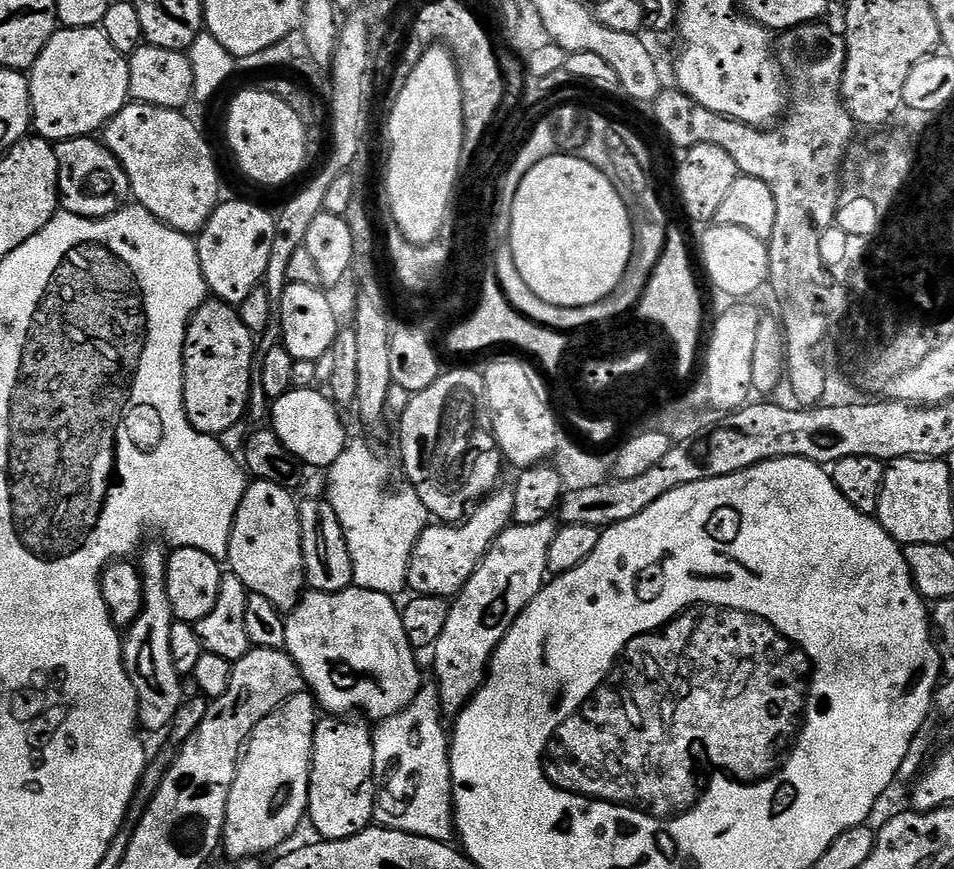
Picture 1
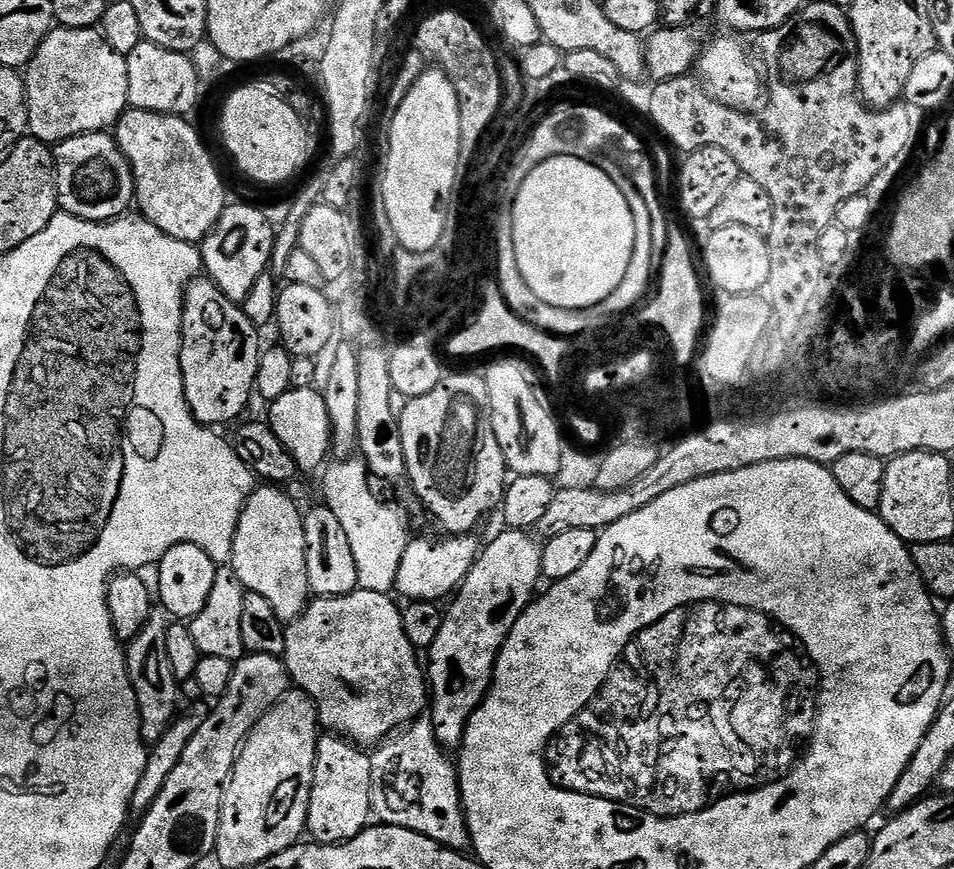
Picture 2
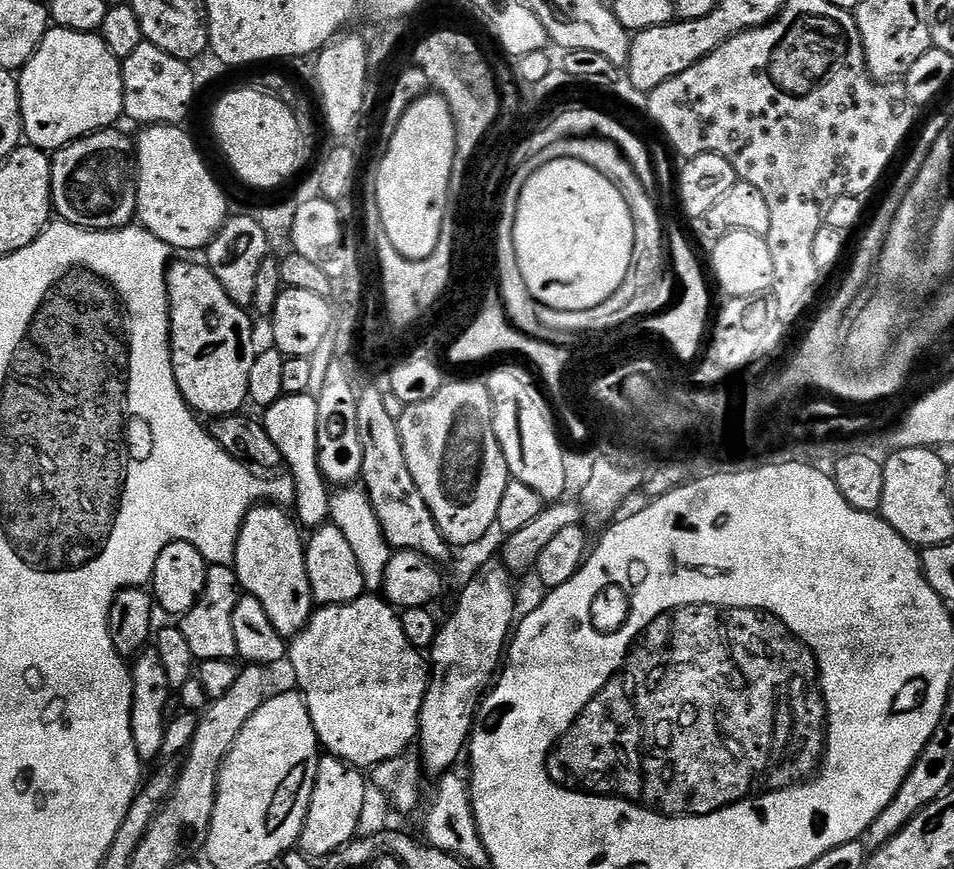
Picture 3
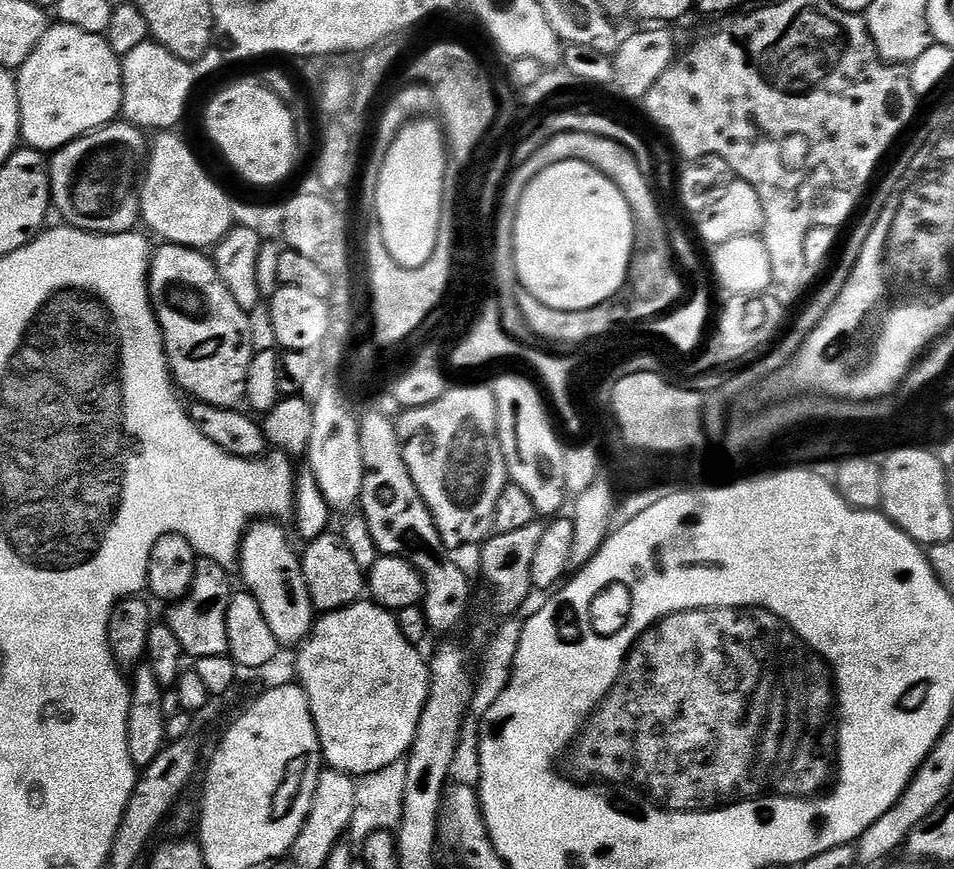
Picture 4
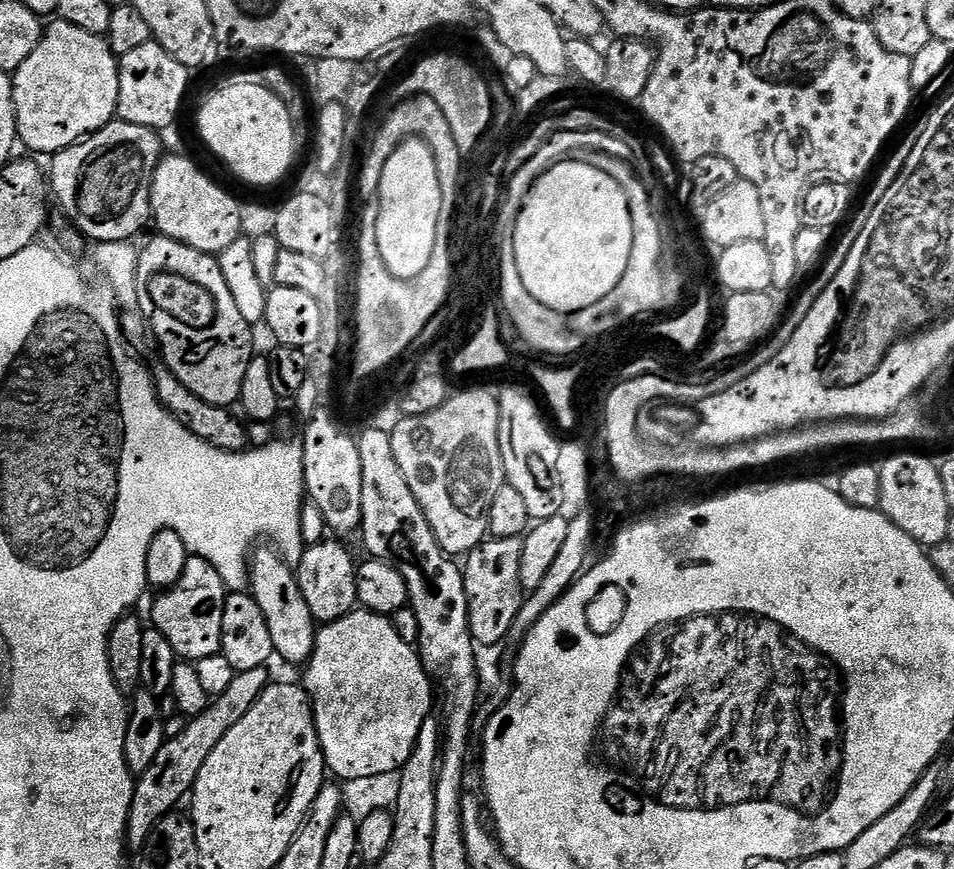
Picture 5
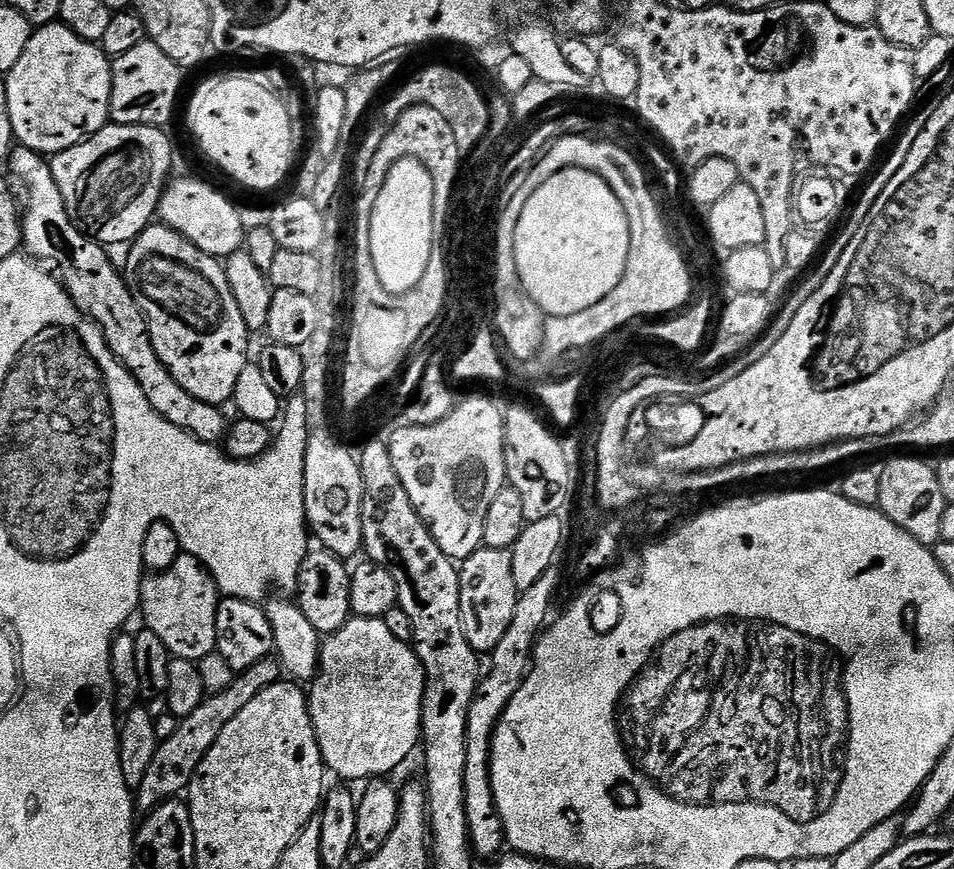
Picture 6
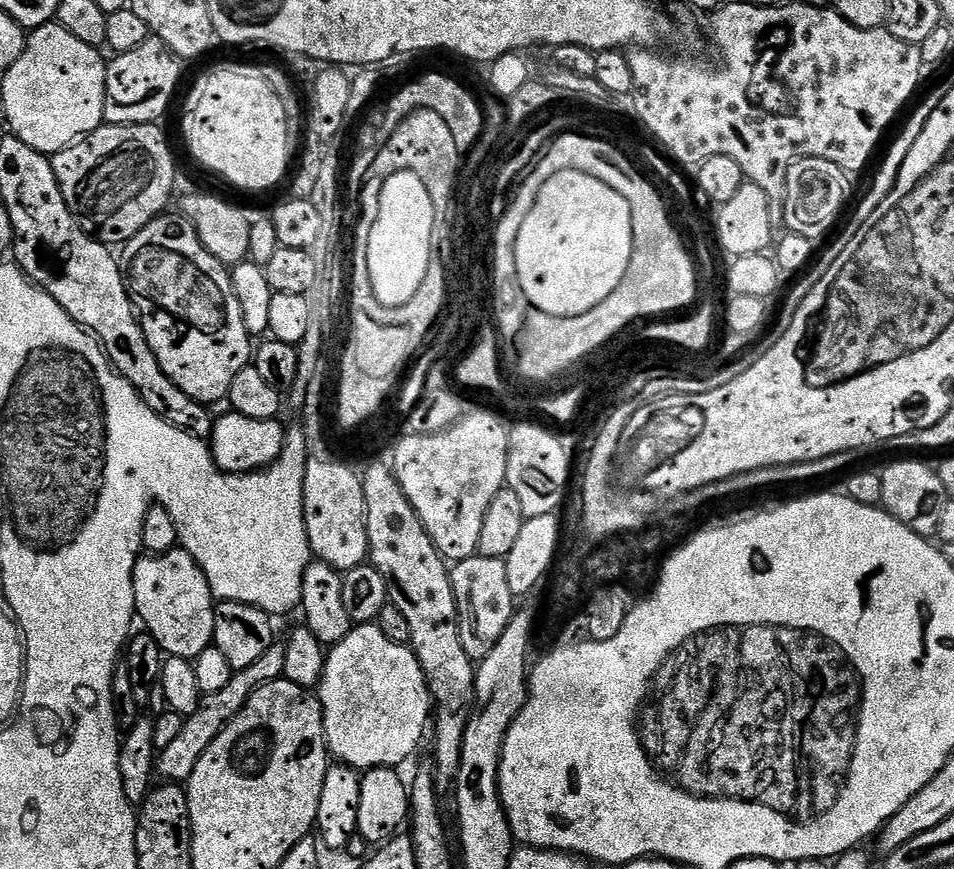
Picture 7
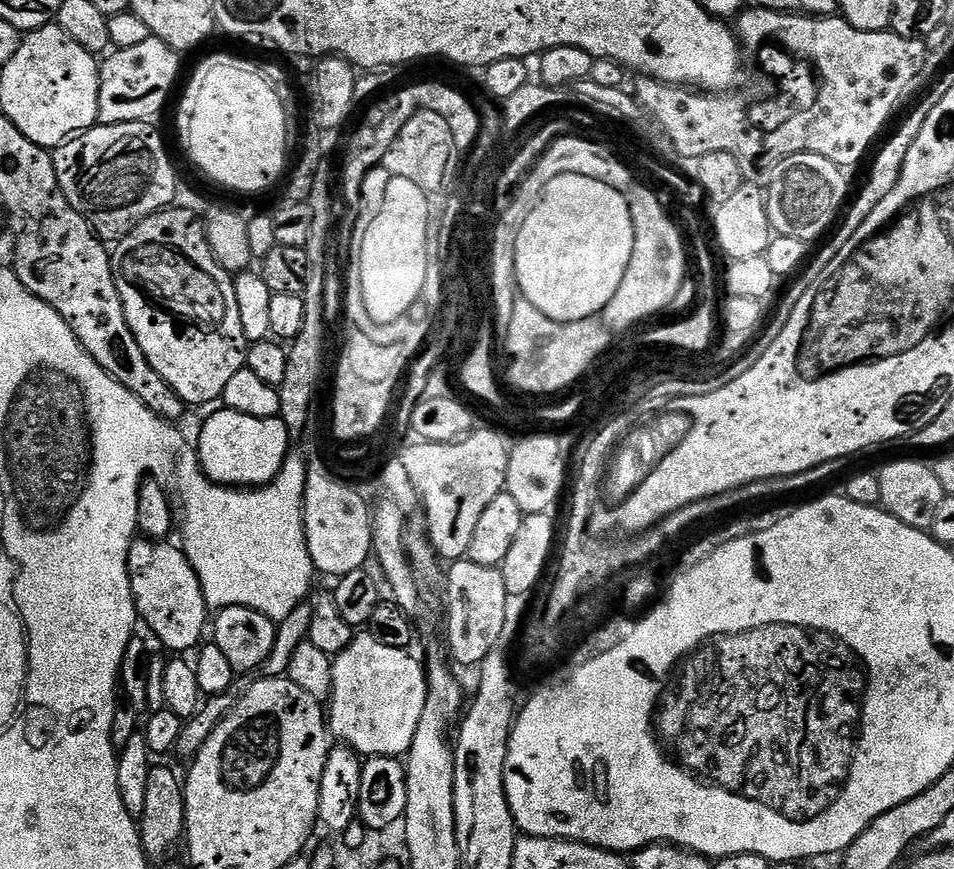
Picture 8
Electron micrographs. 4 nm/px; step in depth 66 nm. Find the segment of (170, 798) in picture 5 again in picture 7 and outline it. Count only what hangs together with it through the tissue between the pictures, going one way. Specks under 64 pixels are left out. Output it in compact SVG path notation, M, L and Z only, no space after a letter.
M273 643L272 648L266 650L266 654L262 654L262 658L258 658L258 662L253 662L251 666L233 672L230 682L225 688L209 696L201 695L198 710L194 710L194 714L183 717L181 724L184 725L173 734L172 741L165 748L163 745L159 749L156 757L159 779L164 782L187 782L190 774L194 774L194 766L198 766L198 758L202 758L202 754L206 754L210 742L214 742L214 738L218 738L218 734L222 734L225 726L241 712L246 706L246 702L250 702L250 698L255 692L262 686L283 677L285 666L284 644Z

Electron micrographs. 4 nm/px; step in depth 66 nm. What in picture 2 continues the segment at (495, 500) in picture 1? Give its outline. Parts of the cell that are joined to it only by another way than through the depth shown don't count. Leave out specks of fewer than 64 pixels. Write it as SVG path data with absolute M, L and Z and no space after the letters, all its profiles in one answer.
M475 535L443 538L444 540L416 540L409 539L406 554L398 562L398 576L394 592L397 597L405 596L405 601L431 600L443 601L451 597L460 584L470 574L482 547L481 541L476 541Z

